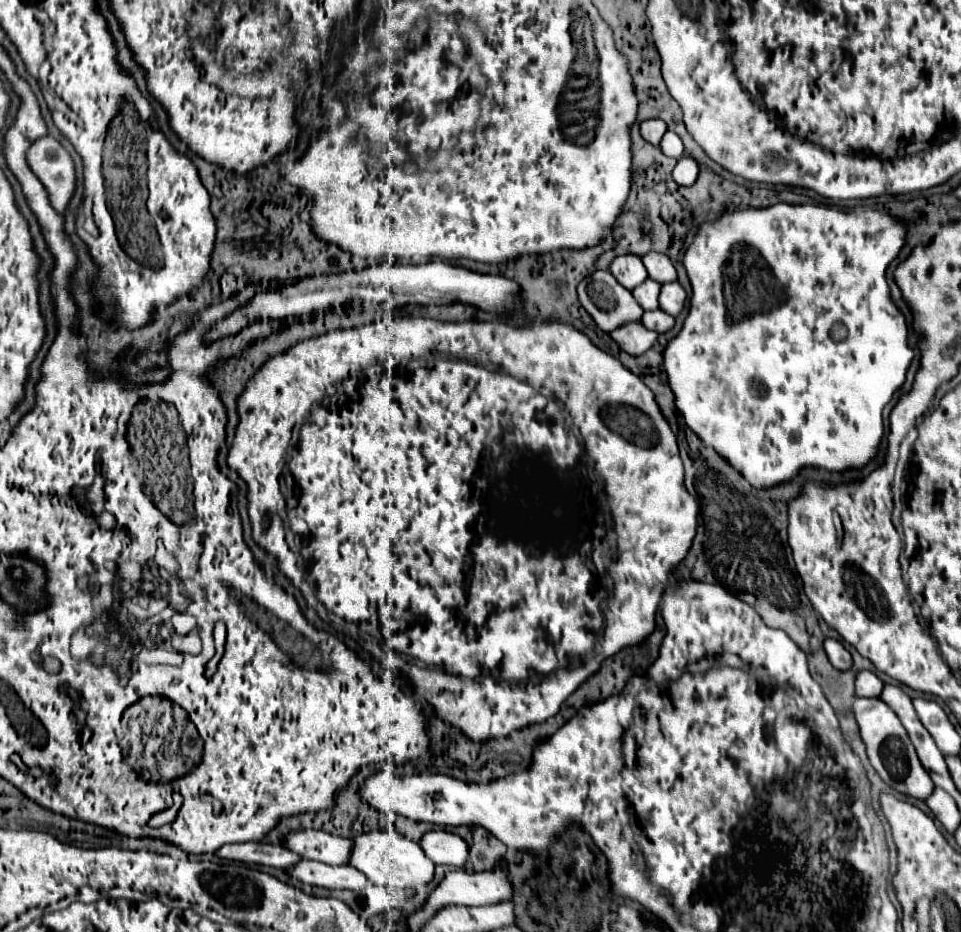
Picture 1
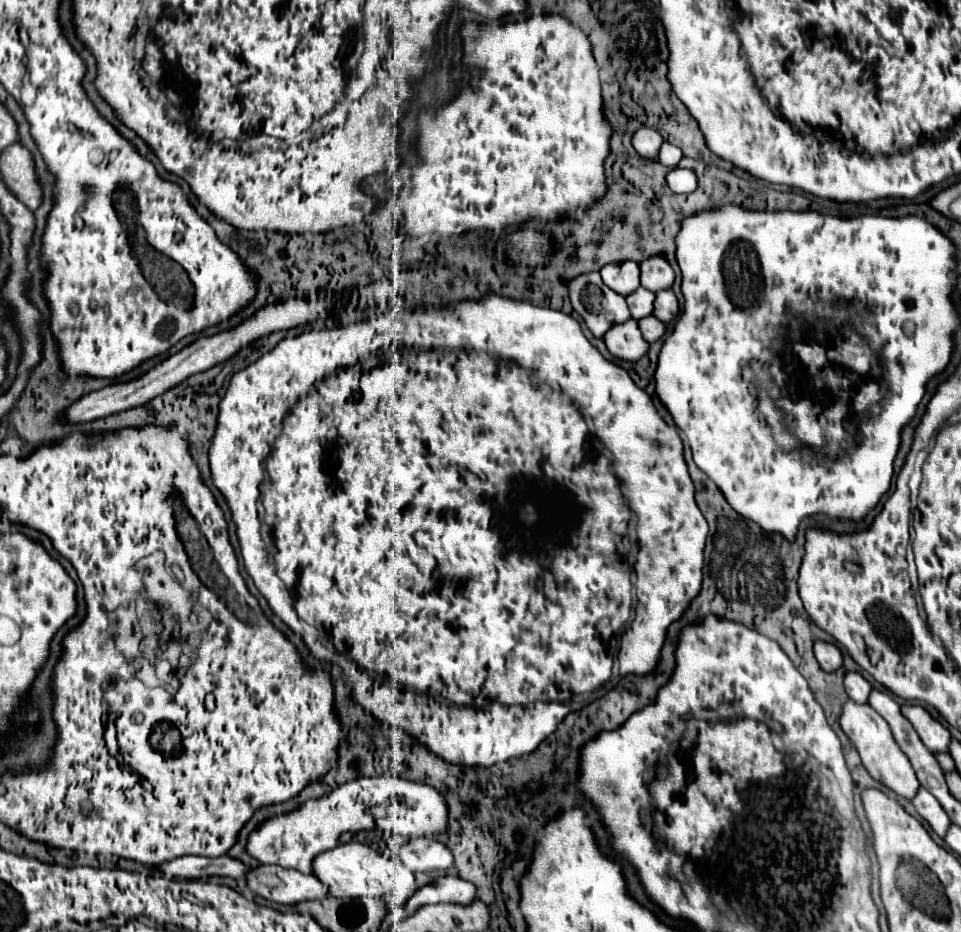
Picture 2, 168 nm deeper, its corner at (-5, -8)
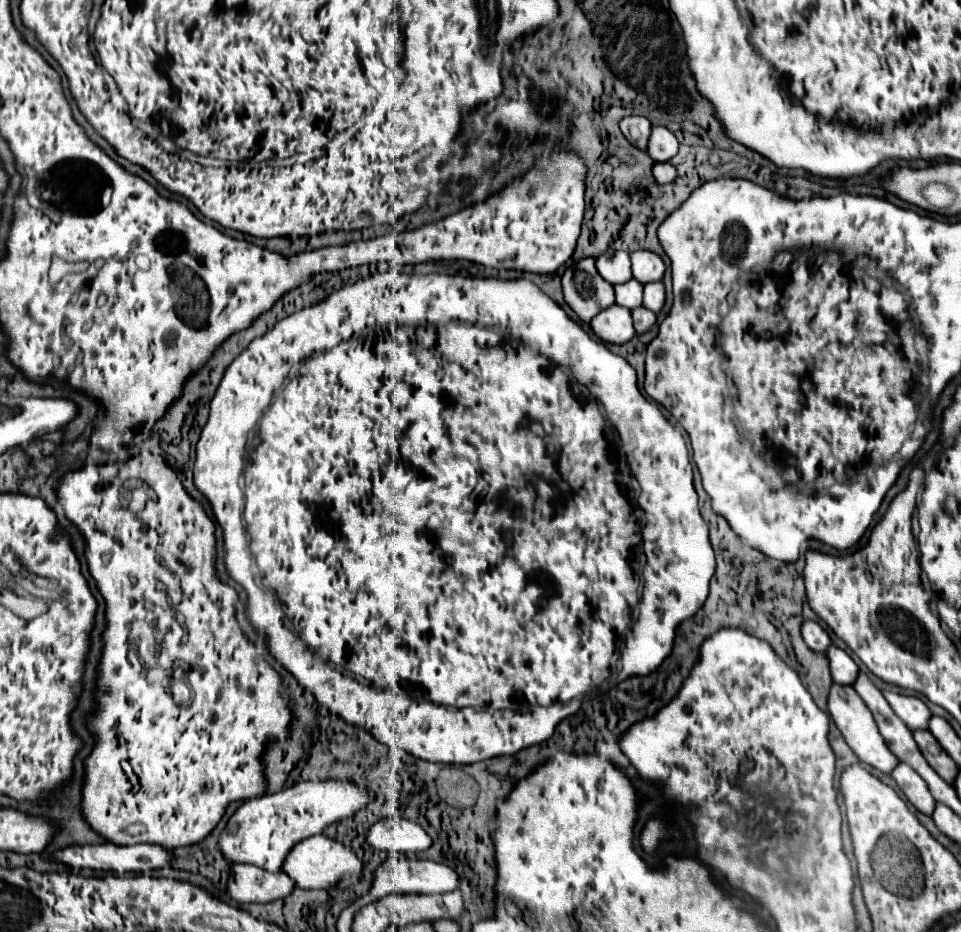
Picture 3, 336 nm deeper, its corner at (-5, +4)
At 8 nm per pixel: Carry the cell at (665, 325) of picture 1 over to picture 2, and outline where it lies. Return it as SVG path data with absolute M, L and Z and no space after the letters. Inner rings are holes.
M647 316L647 318L641 318L639 320L639 330L643 334L643 338L653 344L655 340L659 340L665 332L665 324L661 324L661 320L657 320L655 316Z

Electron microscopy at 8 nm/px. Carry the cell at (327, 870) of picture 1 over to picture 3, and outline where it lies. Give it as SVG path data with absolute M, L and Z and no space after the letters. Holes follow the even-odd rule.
M235 864L229 878L229 896L241 904L273 902L293 892L295 884L285 872L265 872L251 864Z

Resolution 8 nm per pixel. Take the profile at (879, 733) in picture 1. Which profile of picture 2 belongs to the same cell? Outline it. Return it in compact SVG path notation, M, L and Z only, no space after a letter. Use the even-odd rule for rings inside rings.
M847 700L843 704L839 724L841 724L841 730L849 736L855 750L859 752L861 762L865 770L871 774L871 778L875 778L877 782L881 782L883 786L891 788L895 794L907 800L911 800L917 794L919 780L915 778L915 772L909 760L905 760L905 754L897 748L897 742L893 740L893 734L889 732L889 726L885 724L885 720L881 720L881 716L877 716L877 712L873 712L873 708L869 708L867 704L855 704L853 700Z

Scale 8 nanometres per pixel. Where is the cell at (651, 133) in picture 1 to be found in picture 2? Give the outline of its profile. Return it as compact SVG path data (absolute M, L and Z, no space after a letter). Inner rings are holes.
M639 128L633 134L633 148L637 150L639 156L647 158L647 160L655 160L657 152L661 148L663 140L659 132L653 132L653 128Z

